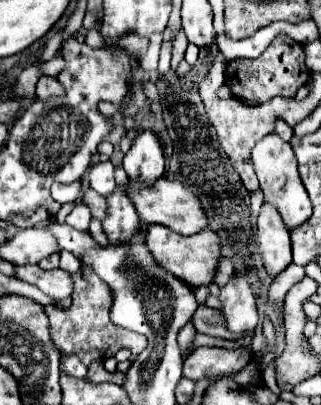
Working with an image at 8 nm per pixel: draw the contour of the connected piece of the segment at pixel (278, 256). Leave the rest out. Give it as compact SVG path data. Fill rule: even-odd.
M264 202L258 216L258 244L268 274L276 276L292 262L290 232L270 202Z

